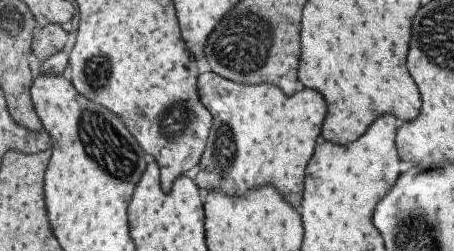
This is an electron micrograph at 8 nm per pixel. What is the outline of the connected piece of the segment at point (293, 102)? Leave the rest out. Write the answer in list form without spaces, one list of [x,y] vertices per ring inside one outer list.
[[[211,71],[199,74],[196,79],[199,101],[211,114],[212,124],[201,159],[197,163],[197,174],[193,183],[203,189],[219,187],[227,195],[241,195],[251,187],[269,183],[291,205],[299,205],[305,163],[309,161],[315,139],[321,131],[323,111],[327,113],[327,105],[323,107],[323,97],[313,89],[301,89],[295,95],[285,97],[283,91],[279,91],[274,85],[241,85]]]

